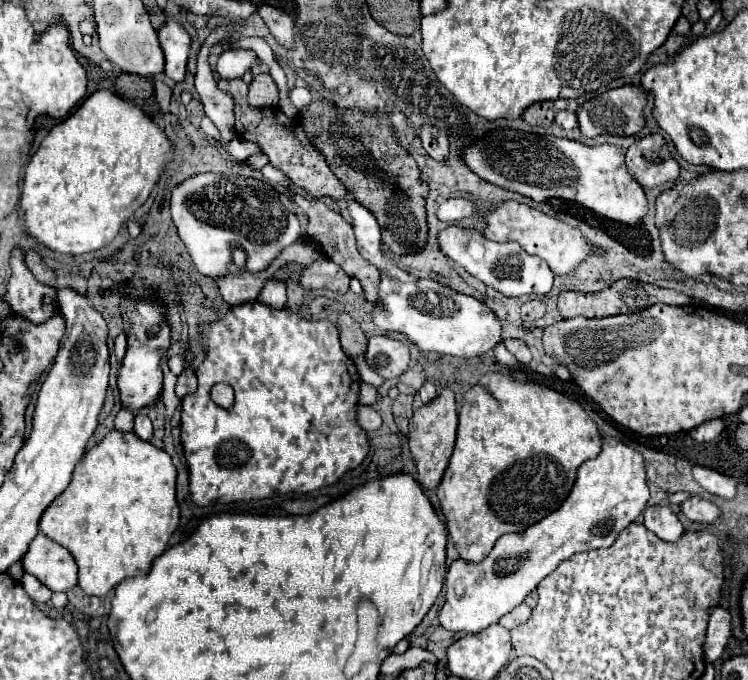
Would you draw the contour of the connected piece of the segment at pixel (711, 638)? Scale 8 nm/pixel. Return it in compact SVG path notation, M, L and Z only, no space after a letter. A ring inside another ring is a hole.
M714 606L708 612L708 626L704 638L704 658L712 664L722 656L722 650L732 636L730 632L730 614L722 606Z

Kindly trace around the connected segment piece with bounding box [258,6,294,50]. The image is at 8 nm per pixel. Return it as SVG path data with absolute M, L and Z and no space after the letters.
M260 6L258 14L264 18L270 34L276 38L276 42L282 44L286 50L292 50L292 46L294 46L294 18L290 18L286 12L276 10L272 6Z

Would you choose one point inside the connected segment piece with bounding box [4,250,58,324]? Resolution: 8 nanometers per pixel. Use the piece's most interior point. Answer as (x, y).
(30, 299)

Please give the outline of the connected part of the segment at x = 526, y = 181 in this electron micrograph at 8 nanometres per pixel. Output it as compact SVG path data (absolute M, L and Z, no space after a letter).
M492 130L488 138L468 146L462 152L462 160L486 182L518 192L534 202L562 198L576 202L602 218L636 226L648 214L648 200L642 186L628 174L624 154L624 148L610 144L584 146L576 140L556 136L538 136L520 130Z

